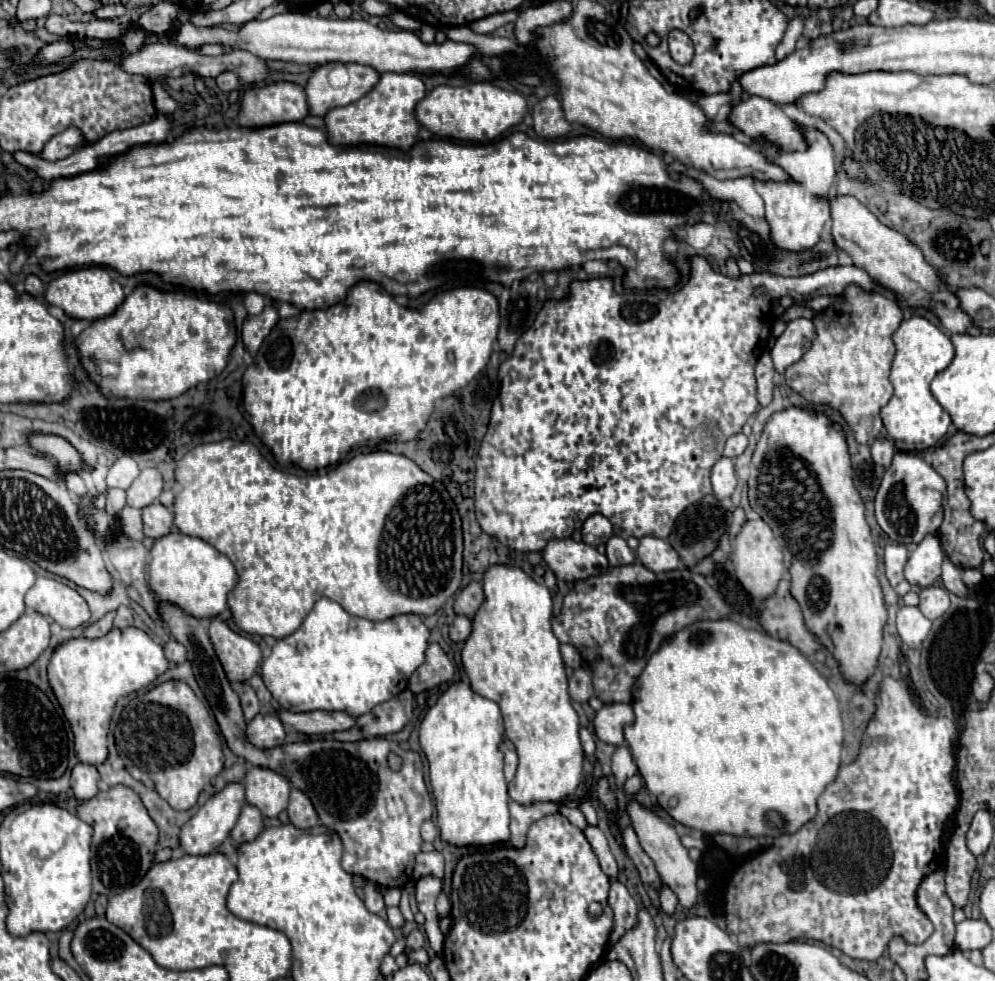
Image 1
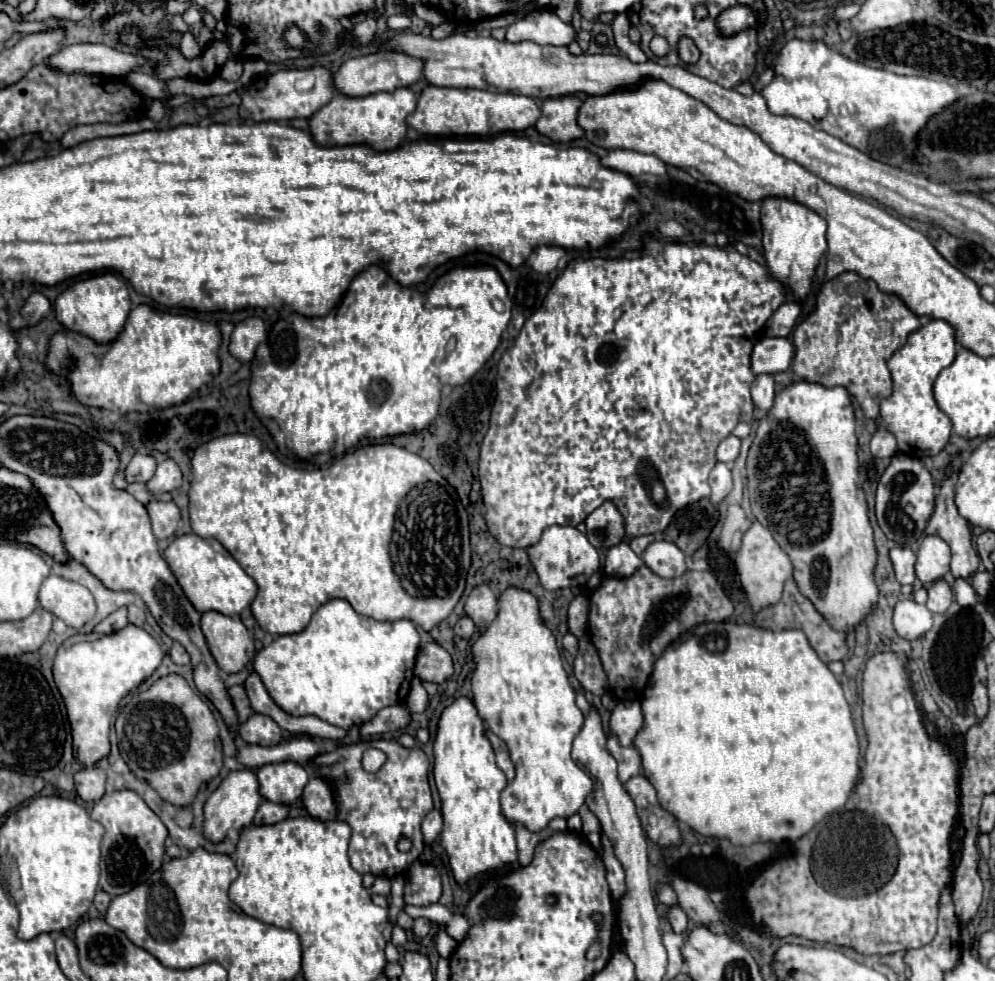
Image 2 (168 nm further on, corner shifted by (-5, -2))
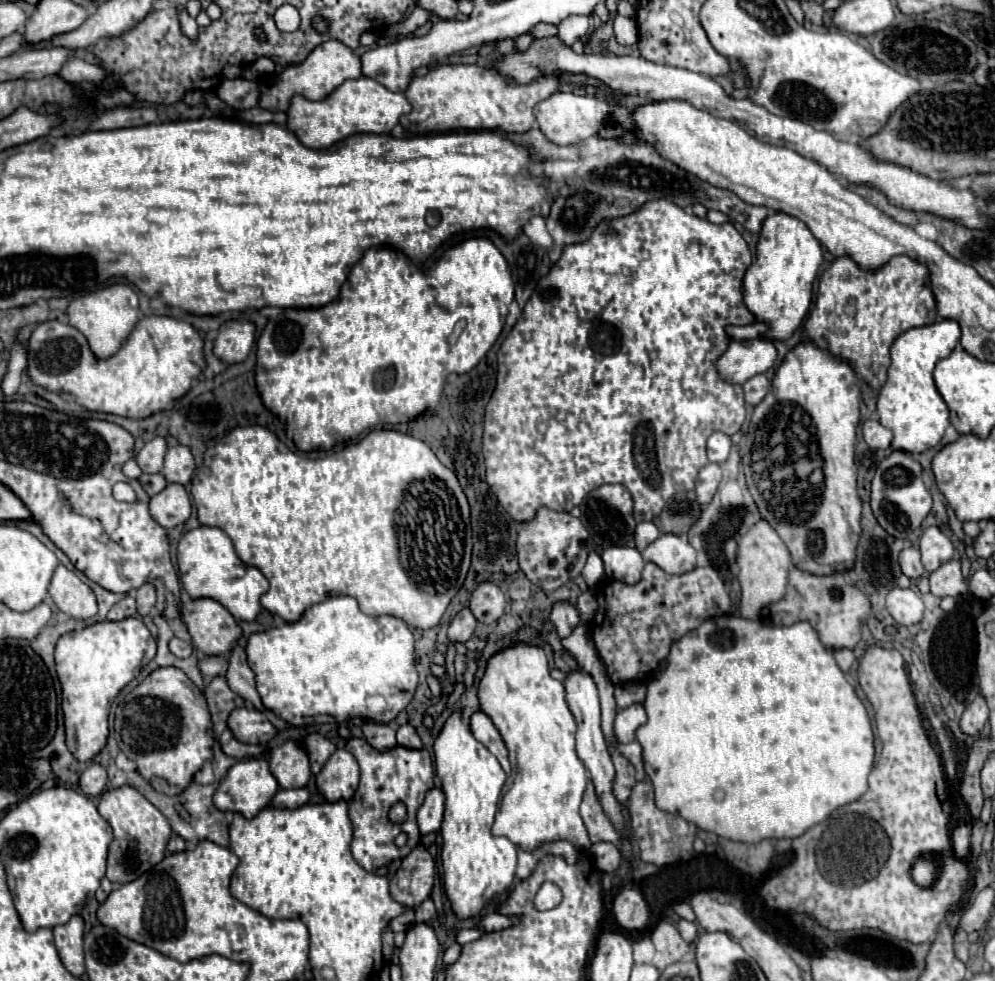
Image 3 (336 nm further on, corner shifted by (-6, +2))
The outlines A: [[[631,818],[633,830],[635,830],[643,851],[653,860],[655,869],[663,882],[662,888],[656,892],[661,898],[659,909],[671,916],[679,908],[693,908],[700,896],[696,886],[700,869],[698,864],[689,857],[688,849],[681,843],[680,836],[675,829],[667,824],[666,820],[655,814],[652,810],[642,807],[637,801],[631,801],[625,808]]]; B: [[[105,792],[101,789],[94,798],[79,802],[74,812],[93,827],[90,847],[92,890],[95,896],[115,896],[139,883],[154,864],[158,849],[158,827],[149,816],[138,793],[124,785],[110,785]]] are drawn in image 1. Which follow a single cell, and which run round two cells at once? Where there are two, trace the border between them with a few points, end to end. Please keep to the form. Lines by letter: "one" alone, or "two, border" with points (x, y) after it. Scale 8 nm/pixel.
A: two, border (663, 885), (676, 896), (679, 907)
B: one

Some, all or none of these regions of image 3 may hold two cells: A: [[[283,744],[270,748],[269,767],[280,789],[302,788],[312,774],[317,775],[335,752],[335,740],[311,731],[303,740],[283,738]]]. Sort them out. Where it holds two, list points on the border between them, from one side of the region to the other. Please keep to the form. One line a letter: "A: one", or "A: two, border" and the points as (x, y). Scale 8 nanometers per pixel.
A: two, border (301, 740), (307, 751), (309, 770), (312, 773)

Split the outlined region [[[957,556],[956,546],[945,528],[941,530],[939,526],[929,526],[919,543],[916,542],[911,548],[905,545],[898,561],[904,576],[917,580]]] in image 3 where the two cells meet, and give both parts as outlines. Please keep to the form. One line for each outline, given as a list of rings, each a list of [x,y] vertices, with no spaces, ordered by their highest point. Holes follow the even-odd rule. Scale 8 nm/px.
[[[929,526],[916,545],[920,550],[922,566],[926,574],[958,556],[951,537],[947,535],[945,528],[941,530],[939,526]]]
[[[913,544],[911,548],[909,548],[909,545],[905,545],[898,556],[898,561],[904,576],[913,578],[913,580],[926,576],[926,571],[922,566],[920,550],[917,545]]]

